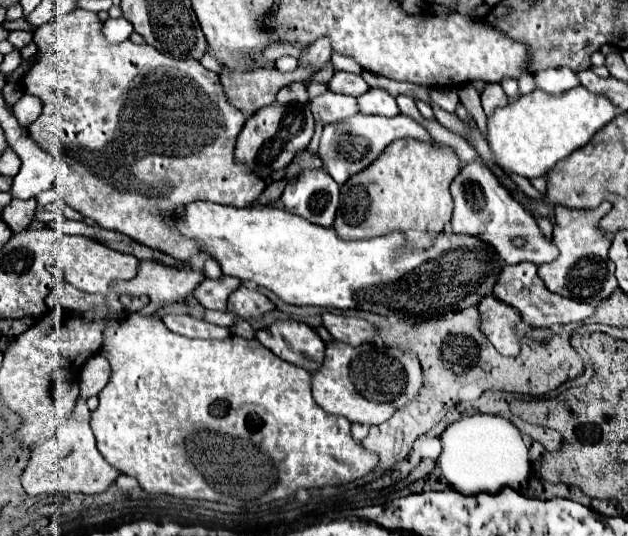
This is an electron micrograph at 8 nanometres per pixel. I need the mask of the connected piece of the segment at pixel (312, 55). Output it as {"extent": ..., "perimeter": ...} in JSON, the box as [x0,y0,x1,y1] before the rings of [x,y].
{"extent":[299,37,333,71],"perimeter":[[[321,37],[319,41],[315,41],[311,47],[309,47],[309,51],[299,59],[299,63],[303,65],[303,63],[309,63],[309,65],[313,65],[313,67],[317,67],[317,71],[331,59],[331,53],[333,53],[333,49],[331,49],[331,43],[327,41],[327,37]]]}

